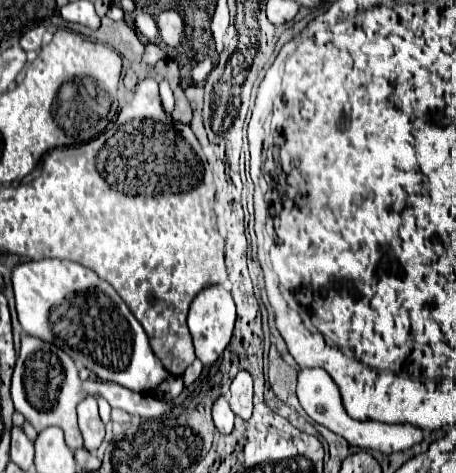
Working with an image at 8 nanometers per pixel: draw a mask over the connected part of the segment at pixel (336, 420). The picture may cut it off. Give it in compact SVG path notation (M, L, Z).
M301 369L299 371L299 383L297 383L297 397L305 413L317 421L319 425L325 425L333 433L345 437L351 445L363 447L363 449L375 449L381 453L395 453L413 447L415 443L421 443L423 433L413 425L385 425L377 421L355 421L347 415L347 411L341 405L341 395L337 391L337 385L333 379L329 379L327 371L321 369Z

